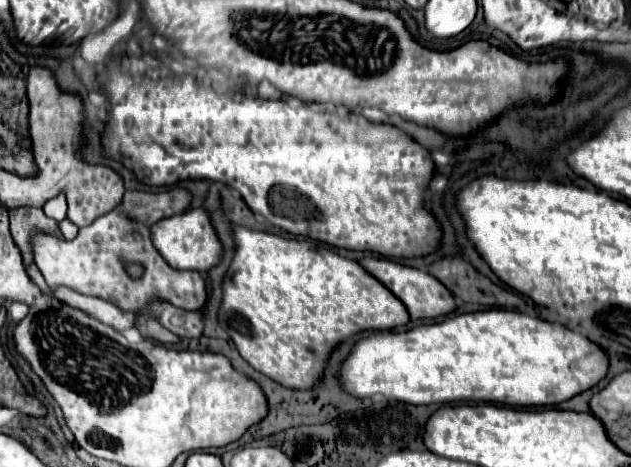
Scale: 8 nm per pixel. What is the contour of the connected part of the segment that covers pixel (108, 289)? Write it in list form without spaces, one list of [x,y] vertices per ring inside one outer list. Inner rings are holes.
[[[175,187],[165,193],[129,189],[125,191],[119,207],[115,207],[109,215],[99,217],[93,225],[83,227],[73,241],[55,239],[45,233],[35,235],[35,263],[51,291],[57,287],[69,287],[83,295],[111,301],[121,311],[147,311],[147,305],[157,299],[183,309],[199,309],[205,301],[203,275],[199,271],[177,271],[169,267],[149,237],[149,227],[155,221],[183,213],[189,205],[191,193],[187,189]],[[125,263],[141,263],[145,267],[145,275],[139,281],[131,279],[125,271]]]

